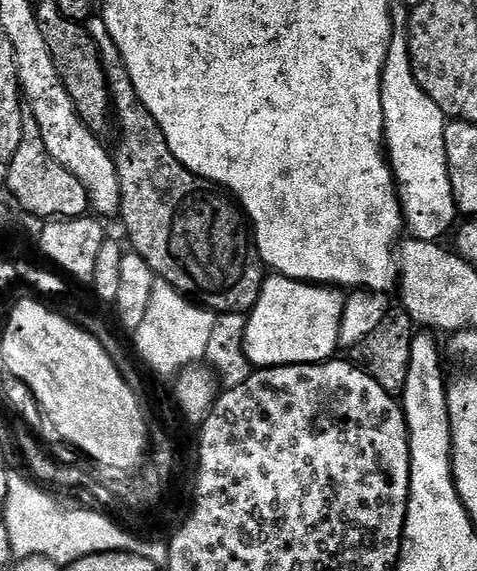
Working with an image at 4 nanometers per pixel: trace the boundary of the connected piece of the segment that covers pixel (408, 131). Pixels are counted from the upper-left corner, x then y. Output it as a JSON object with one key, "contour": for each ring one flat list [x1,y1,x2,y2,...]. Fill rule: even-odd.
{"contour":[[404,57,384,64,380,97,384,110,384,146,396,181,396,193,400,196,400,212,404,214,407,234,431,243,443,240,443,235,448,230,449,234,458,223,446,161,446,116,420,88,412,64]]}

